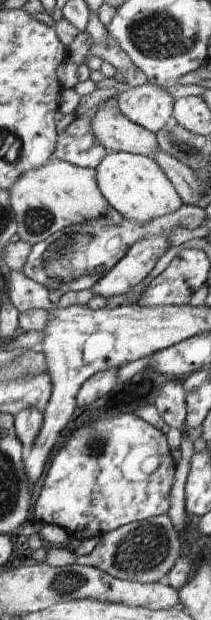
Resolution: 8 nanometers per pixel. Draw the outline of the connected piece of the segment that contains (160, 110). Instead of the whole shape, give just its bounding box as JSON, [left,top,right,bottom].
[75,81,176,134]

